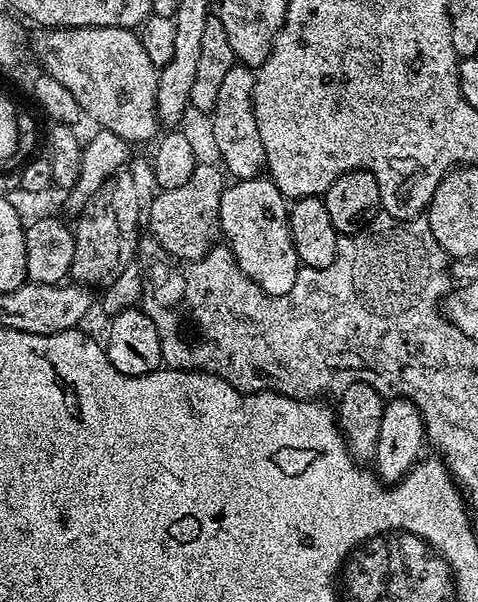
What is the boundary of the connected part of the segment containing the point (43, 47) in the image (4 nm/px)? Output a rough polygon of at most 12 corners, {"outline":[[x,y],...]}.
{"outline":[[48,28],[39,69],[97,127],[151,143],[158,68],[135,29]]}

